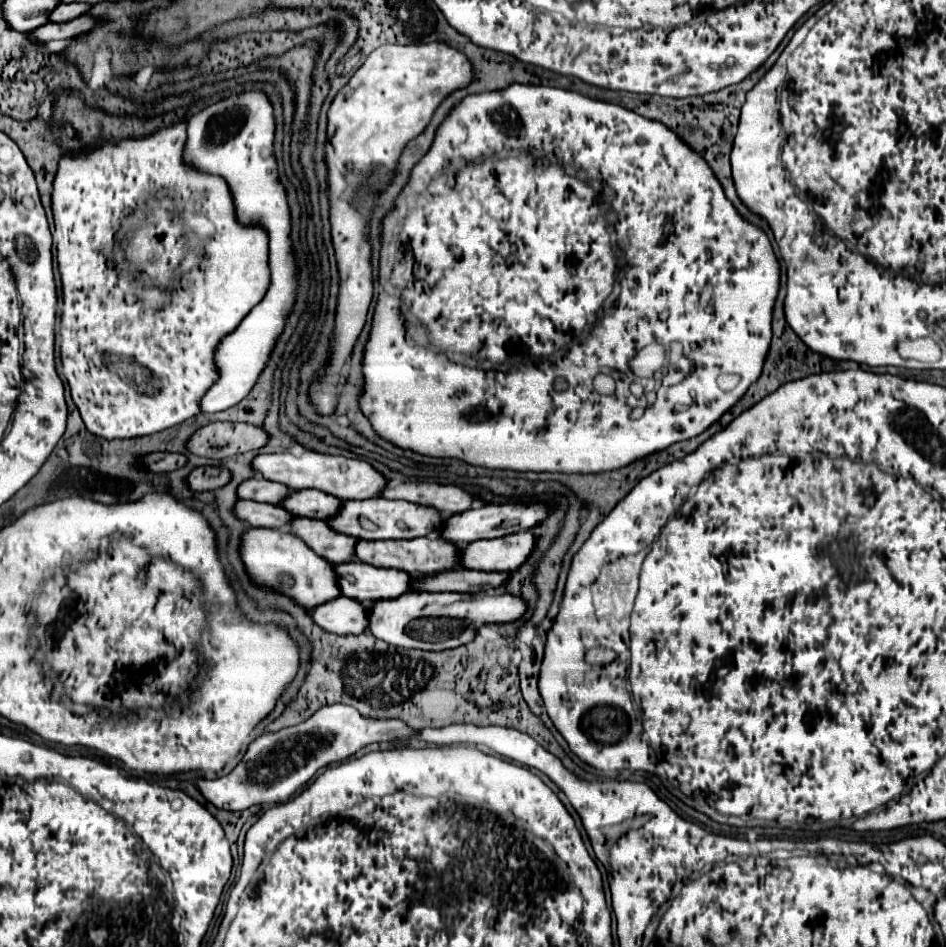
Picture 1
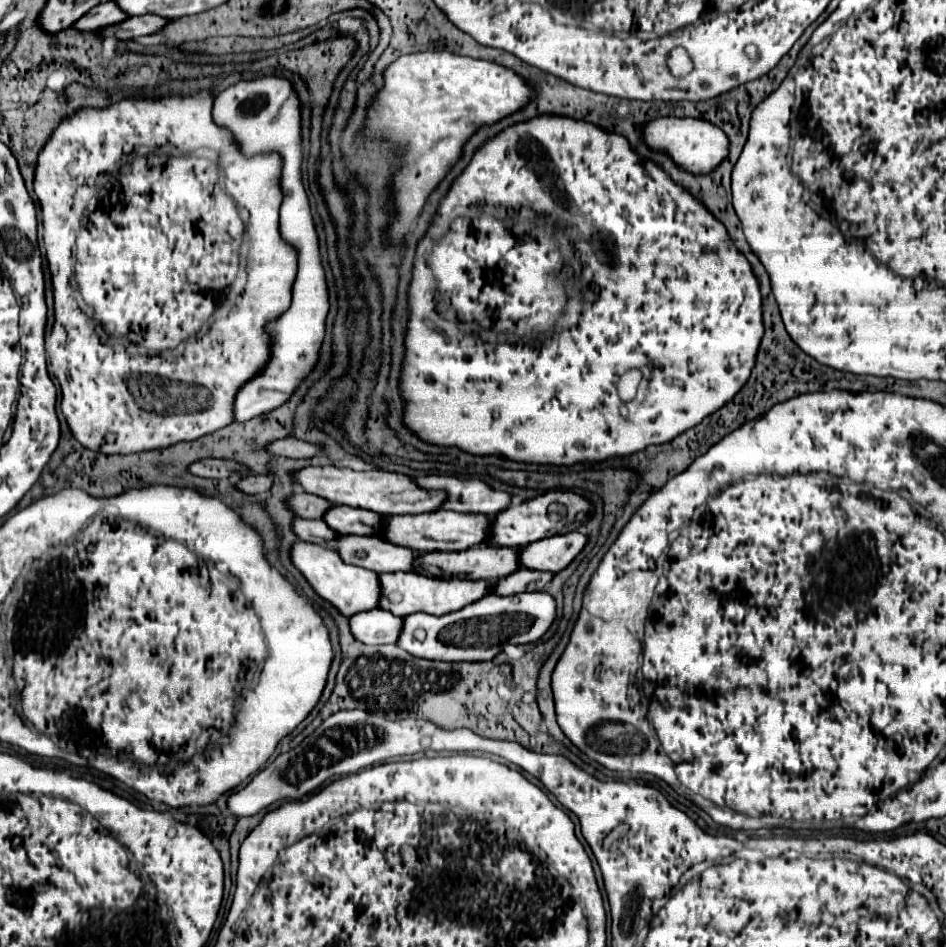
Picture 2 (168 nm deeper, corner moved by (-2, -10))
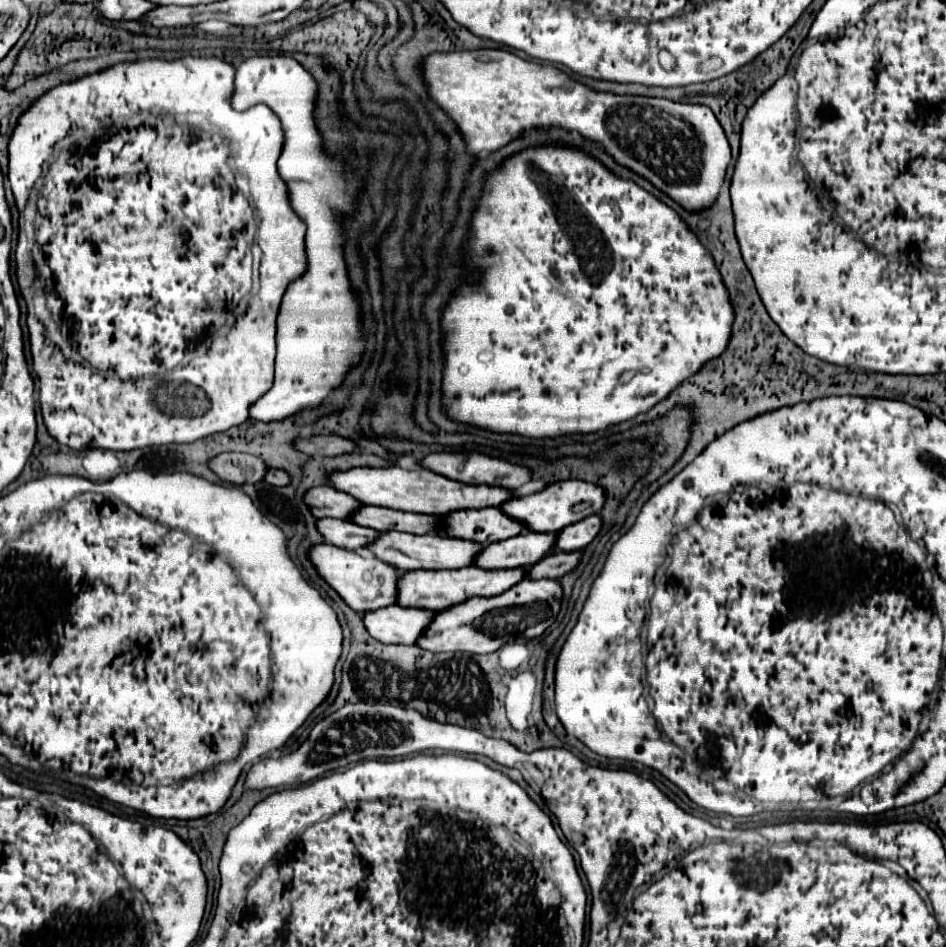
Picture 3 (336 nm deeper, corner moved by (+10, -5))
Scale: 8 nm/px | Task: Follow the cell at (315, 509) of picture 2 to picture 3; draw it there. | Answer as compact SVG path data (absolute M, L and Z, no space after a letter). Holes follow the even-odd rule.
M315 486L305 492L303 502L315 518L349 518L361 504L349 494L333 490L331 486Z

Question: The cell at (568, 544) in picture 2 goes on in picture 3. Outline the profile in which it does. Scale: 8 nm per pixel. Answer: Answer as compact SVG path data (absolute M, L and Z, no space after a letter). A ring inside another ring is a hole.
M589 516L577 524L571 524L571 526L557 532L557 540L553 544L553 550L561 550L561 552L581 550L597 536L599 528L601 528L599 516Z

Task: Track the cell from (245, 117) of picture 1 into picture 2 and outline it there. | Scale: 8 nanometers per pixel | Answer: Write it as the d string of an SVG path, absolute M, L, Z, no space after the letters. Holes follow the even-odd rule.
M267 75L251 81L239 81L229 89L221 91L215 99L213 119L219 125L225 125L233 131L235 139L241 143L247 155L255 155L261 151L279 151L283 157L283 205L281 205L281 237L291 243L299 253L299 273L293 285L293 301L287 313L283 313L275 323L269 325L273 333L273 353L271 361L263 375L251 379L235 399L235 419L249 421L253 417L265 415L269 411L279 409L289 401L289 397L297 391L301 381L315 369L325 337L325 319L329 313L329 289L325 281L325 271L319 253L319 237L315 231L315 221L309 207L309 197L305 193L301 181L301 101L297 97L299 107L275 107L275 101L289 97L297 91L289 79Z

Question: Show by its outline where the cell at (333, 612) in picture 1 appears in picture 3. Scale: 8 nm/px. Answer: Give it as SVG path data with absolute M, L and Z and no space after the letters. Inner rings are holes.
M391 604L375 612L365 612L363 626L371 634L371 638L383 644L415 644L415 638L423 634L423 628L427 628L427 622L431 622L431 616L435 616L435 612L431 610L415 610L415 608L403 608L403 606Z

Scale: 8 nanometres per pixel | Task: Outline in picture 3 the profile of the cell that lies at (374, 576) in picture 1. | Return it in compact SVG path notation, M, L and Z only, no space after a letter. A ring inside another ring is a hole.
M475 566L459 570L411 570L397 578L397 604L431 612L445 610L473 596L495 596L523 580L523 570L479 570Z

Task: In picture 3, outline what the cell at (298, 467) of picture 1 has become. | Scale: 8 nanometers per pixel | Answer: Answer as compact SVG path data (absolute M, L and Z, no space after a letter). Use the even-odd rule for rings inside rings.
M399 466L391 468L351 468L351 470L335 470L327 476L329 484L335 490L351 494L361 504L371 506L385 506L403 512L415 514L433 514L443 516L453 510L463 508L483 508L483 506L499 506L509 498L509 492L503 488L489 488L489 486L467 486L445 476L439 476L431 470L403 470Z

